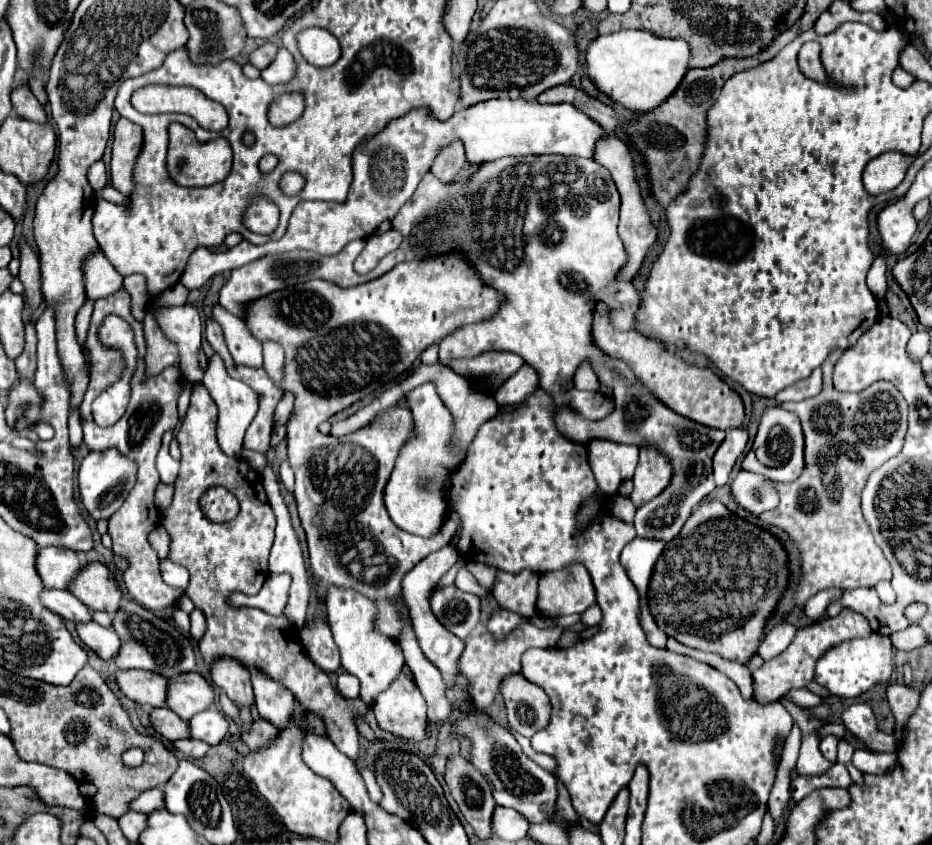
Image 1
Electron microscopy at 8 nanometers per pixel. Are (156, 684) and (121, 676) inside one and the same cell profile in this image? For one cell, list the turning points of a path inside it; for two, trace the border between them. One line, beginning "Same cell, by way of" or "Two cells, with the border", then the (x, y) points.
Same cell, by way of (138, 686)

